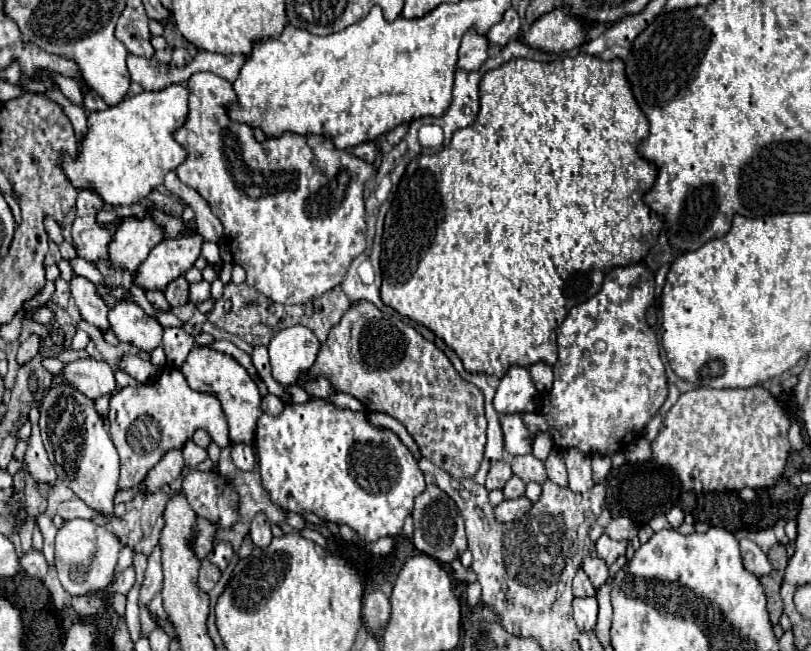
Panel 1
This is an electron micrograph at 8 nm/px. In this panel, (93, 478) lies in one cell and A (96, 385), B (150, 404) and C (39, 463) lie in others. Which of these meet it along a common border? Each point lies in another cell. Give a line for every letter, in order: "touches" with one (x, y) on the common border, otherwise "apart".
A: touches (77, 390)
B: touches (117, 453)
C: touches (44, 444)

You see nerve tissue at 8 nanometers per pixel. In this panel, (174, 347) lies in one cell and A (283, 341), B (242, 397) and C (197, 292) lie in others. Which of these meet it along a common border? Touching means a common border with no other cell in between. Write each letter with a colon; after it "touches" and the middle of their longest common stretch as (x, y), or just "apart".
A: apart
B: touches (186, 356)
C: apart

